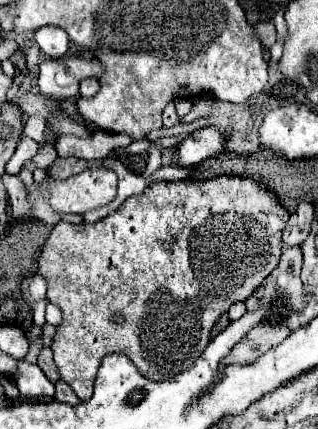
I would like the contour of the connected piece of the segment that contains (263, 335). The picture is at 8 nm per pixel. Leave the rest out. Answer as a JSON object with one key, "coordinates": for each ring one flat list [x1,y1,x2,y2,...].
{"coordinates":[[258,324,254,326,228,354,226,364,252,364,258,356,262,356,266,350,278,346,286,336,290,334,290,330,286,328,286,324]]}

